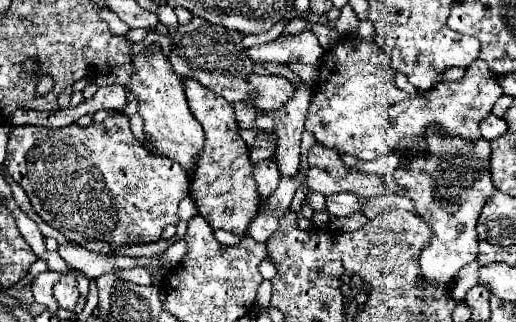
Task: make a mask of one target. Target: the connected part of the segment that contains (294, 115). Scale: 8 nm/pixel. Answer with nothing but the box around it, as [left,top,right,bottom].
[252,86,310,178]

